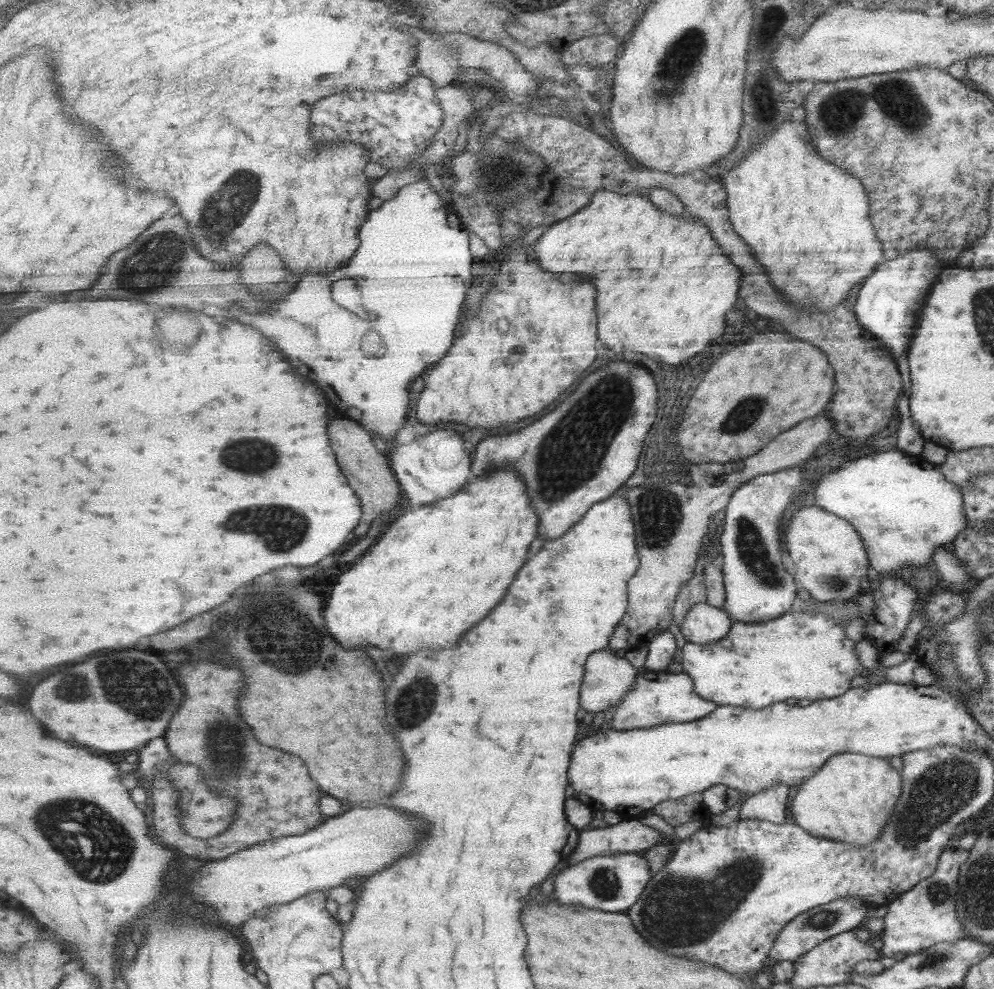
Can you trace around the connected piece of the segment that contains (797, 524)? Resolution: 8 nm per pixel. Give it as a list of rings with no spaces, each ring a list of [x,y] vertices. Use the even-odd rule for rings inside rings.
[[[817,505],[801,508],[791,515],[787,531],[782,536],[782,546],[787,570],[797,584],[797,587],[804,588],[815,598],[817,602],[831,602],[837,598],[841,603],[856,596],[861,592],[861,578],[867,574],[868,560],[865,549],[861,546],[861,540],[857,538],[855,529],[851,524],[843,522],[842,518],[826,513]]]

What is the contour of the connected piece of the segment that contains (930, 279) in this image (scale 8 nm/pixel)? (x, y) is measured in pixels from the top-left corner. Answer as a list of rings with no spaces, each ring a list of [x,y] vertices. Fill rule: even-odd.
[[[908,250],[891,260],[883,260],[870,276],[862,281],[861,289],[853,306],[857,325],[871,334],[882,348],[886,348],[890,357],[897,360],[906,354],[911,331],[915,327],[931,285],[943,270],[943,263],[930,250]]]

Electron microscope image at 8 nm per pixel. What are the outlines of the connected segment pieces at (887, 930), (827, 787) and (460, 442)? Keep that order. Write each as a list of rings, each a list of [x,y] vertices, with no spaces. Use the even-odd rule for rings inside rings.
[[[964,849],[941,851],[931,876],[887,904],[887,912],[882,918],[883,929],[880,933],[873,934],[875,939],[881,941],[881,948],[878,950],[880,956],[897,961],[906,954],[915,954],[918,950],[929,948],[938,942],[955,942],[958,938],[975,939],[962,929],[954,909],[957,904],[954,890],[959,864],[967,857],[968,851]]]
[[[835,754],[797,787],[789,812],[795,824],[809,834],[863,846],[881,834],[900,795],[900,781],[900,774],[883,758]]]
[[[451,427],[433,430],[407,445],[398,444],[388,456],[400,488],[412,508],[451,498],[473,479],[472,462],[465,452],[465,440]]]

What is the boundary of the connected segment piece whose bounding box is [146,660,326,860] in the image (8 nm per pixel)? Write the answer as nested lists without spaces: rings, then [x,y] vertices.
[[[197,660],[195,666],[191,662],[181,668],[181,682],[187,690],[187,698],[183,700],[175,722],[171,722],[171,730],[165,734],[171,755],[177,763],[199,766],[207,782],[217,786],[225,796],[235,798],[239,808],[231,830],[219,834],[219,838],[199,840],[187,834],[181,824],[180,792],[167,782],[165,776],[157,776],[155,782],[146,784],[155,814],[151,832],[155,838],[192,858],[227,858],[257,842],[305,834],[325,822],[326,817],[319,810],[323,794],[311,780],[303,760],[283,750],[263,746],[255,738],[253,728],[243,720],[237,704],[241,700],[245,680],[239,668],[231,668],[215,660]]]

